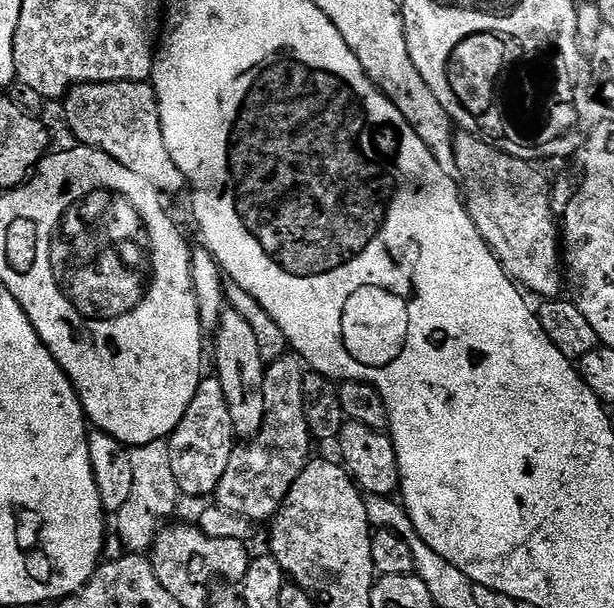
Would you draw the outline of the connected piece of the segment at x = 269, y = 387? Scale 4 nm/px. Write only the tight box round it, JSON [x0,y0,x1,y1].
[216,353,312,521]

